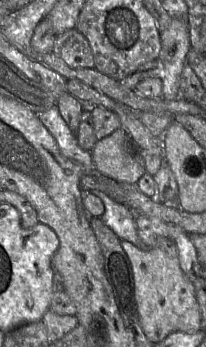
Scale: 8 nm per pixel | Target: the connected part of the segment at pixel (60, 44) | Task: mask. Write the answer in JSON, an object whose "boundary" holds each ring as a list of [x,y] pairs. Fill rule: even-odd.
{"boundary":[[[77,28],[57,36],[53,52],[72,68],[95,68],[91,45]]]}

